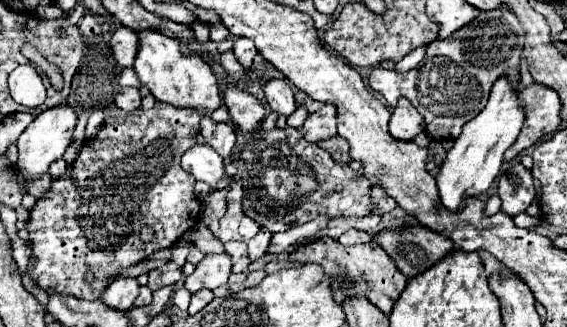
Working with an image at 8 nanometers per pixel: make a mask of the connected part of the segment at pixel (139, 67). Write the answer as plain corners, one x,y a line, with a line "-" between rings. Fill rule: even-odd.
140,31
140,49
136,55
134,69
142,81
156,97
156,101
170,103
174,107
196,109
198,113
212,113
222,105
218,79
208,63
204,63
198,55
182,55
182,43
178,39
170,39
158,31

